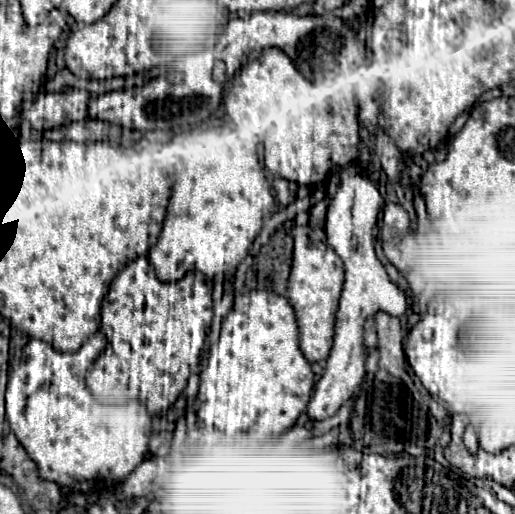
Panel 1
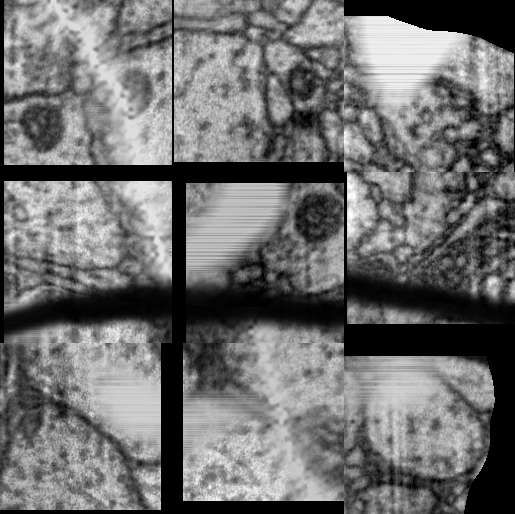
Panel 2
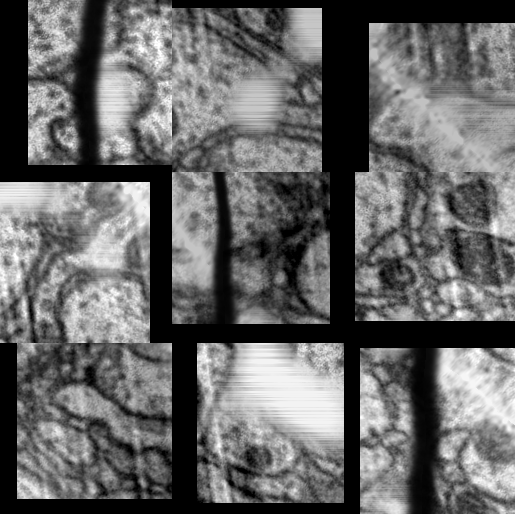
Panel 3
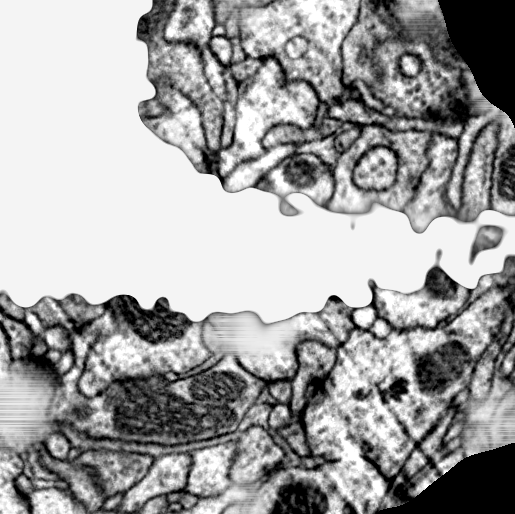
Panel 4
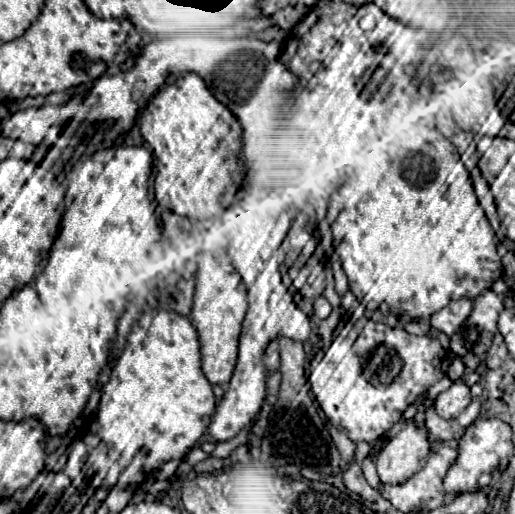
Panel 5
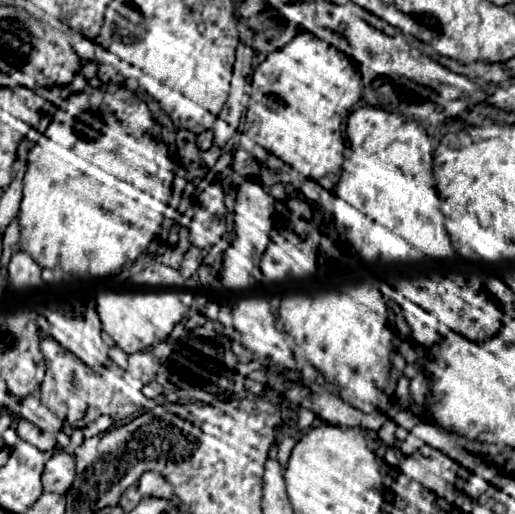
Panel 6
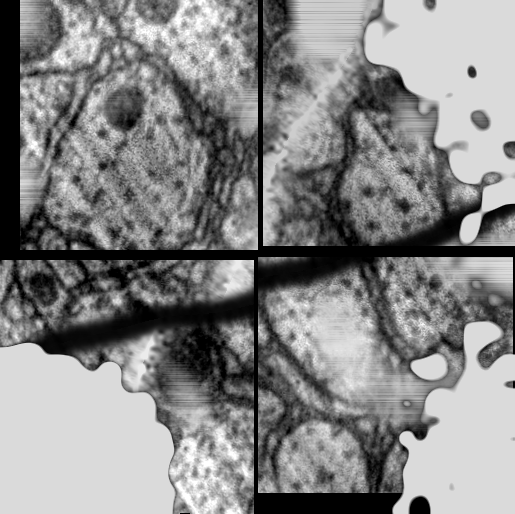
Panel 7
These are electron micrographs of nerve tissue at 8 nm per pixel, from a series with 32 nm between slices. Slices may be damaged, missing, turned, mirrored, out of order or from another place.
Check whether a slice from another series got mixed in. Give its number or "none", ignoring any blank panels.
4

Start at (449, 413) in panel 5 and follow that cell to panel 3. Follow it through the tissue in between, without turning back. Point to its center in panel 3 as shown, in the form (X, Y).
(457, 293)

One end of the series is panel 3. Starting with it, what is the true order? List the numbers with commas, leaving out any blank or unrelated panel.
3, 6, 2, 7, 1, 5

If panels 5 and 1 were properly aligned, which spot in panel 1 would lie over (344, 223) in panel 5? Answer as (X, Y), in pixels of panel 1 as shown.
(438, 198)

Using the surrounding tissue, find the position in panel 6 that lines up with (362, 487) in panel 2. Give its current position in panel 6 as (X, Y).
(408, 452)

